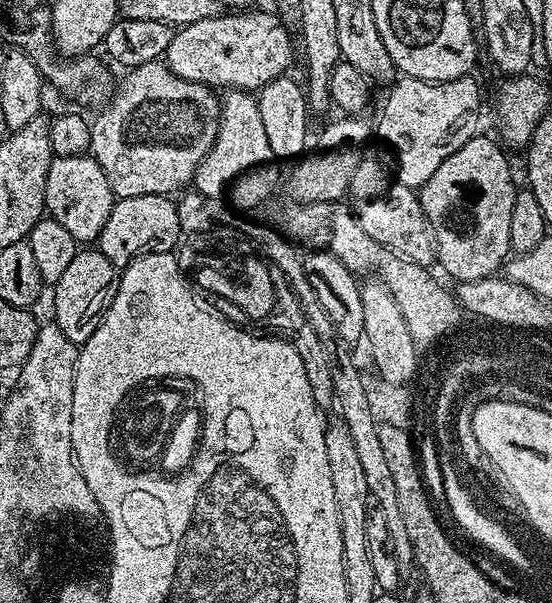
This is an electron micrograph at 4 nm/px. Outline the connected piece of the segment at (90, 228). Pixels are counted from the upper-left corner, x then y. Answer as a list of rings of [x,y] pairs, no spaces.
[[[88,154],[85,156],[55,156],[49,166],[49,174],[45,182],[45,212],[50,219],[61,222],[65,230],[80,245],[87,246],[92,242],[98,241],[99,235],[105,230],[105,224],[109,222],[109,216],[116,202],[115,191],[109,186],[109,178],[101,170],[101,166],[95,160],[94,156]]]

